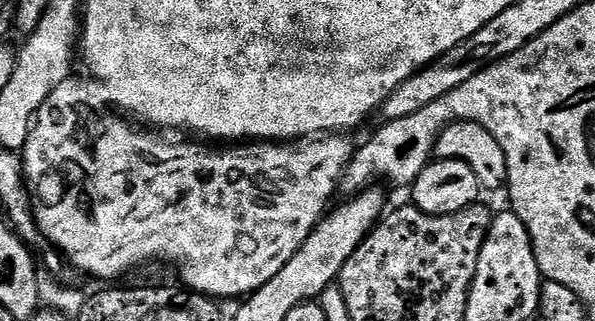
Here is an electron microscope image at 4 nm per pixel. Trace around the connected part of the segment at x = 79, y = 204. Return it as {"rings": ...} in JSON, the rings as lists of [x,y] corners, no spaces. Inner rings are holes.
{"rings":[[[71,76],[64,83],[54,88],[50,96],[47,96],[45,102],[42,103],[40,110],[35,114],[35,119],[32,123],[28,139],[22,149],[22,157],[24,159],[24,180],[28,187],[28,193],[32,195],[32,214],[36,217],[36,226],[40,229],[41,239],[43,239],[45,243],[48,241],[49,244],[52,245],[49,247],[55,248],[59,251],[59,253],[63,255],[67,261],[69,258],[69,260],[72,261],[82,273],[93,274],[96,278],[120,278],[127,272],[127,270],[132,270],[135,266],[144,266],[147,262],[169,262],[172,266],[184,266],[183,285],[195,293],[206,294],[213,300],[236,300],[240,298],[239,294],[241,294],[241,296],[247,296],[251,294],[252,291],[265,286],[270,280],[274,280],[274,276],[278,276],[278,272],[282,272],[282,268],[286,268],[286,264],[290,261],[290,259],[292,259],[294,252],[298,252],[298,248],[302,248],[302,244],[310,236],[312,229],[319,224],[321,218],[325,217],[326,211],[329,209],[328,201],[331,200],[332,193],[334,195],[337,193],[340,178],[344,174],[344,167],[347,166],[348,161],[351,160],[354,153],[354,145],[352,146],[351,140],[348,139],[351,137],[344,132],[333,132],[327,136],[316,136],[311,140],[289,140],[287,142],[261,142],[259,140],[252,140],[247,144],[228,144],[223,148],[216,148],[220,150],[211,150],[211,148],[208,147],[211,145],[208,144],[200,144],[204,146],[195,146],[192,142],[167,142],[164,138],[155,138],[155,136],[152,135],[155,133],[153,133],[151,129],[140,128],[144,130],[135,130],[135,128],[131,126],[133,123],[124,116],[116,116],[120,118],[102,119],[96,126],[96,134],[92,134],[92,110],[86,103],[83,102],[82,99],[80,99],[80,93],[83,92],[84,86],[80,82],[75,82],[75,80],[76,78]]]}

